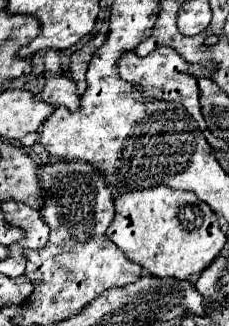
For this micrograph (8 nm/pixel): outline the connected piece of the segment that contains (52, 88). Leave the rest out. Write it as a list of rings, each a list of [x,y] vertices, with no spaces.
[[[47,78],[45,88],[41,92],[41,100],[51,106],[65,106],[65,108],[79,108],[79,96],[75,92],[75,84],[71,78]]]

